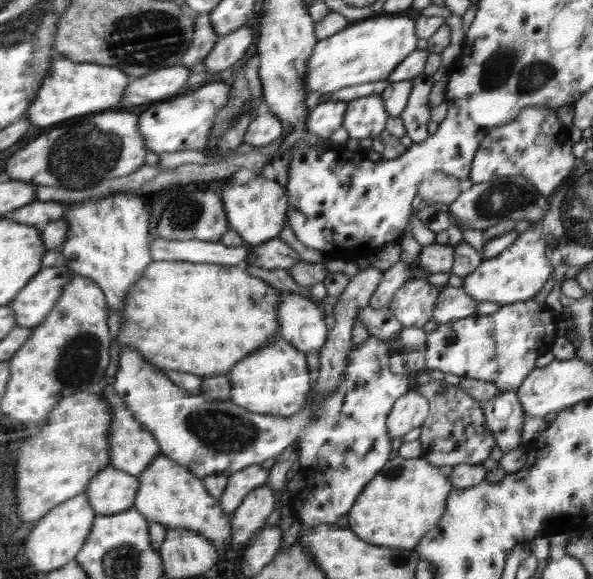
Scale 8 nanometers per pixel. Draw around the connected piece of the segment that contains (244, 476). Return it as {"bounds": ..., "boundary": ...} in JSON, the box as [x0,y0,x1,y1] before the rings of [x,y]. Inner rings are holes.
{"bounds":[219,464,270,515],"boundary":[[[253,464],[243,471],[231,475],[224,494],[219,498],[224,511],[228,515],[234,514],[236,508],[240,507],[240,504],[243,504],[243,500],[248,495],[248,492],[252,492],[256,488],[260,488],[260,486],[268,483],[269,474],[270,471],[266,470],[266,468]]]}

